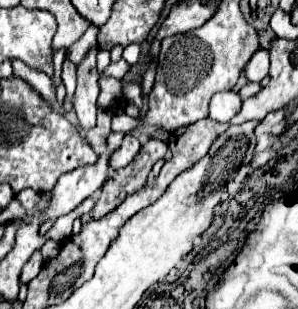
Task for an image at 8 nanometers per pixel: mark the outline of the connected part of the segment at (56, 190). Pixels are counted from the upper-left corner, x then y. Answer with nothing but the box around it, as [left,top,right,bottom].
[43,133,123,219]

